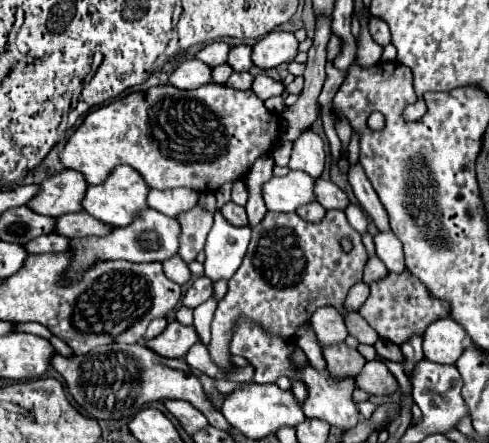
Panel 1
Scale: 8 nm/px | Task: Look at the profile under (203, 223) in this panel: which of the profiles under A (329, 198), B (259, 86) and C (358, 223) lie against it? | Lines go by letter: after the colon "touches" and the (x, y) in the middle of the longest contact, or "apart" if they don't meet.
A: apart
B: apart
C: apart

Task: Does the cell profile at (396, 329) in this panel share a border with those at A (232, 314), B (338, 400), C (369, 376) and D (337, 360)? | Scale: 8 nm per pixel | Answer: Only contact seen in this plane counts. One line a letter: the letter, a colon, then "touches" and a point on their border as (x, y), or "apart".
A: touches (369, 324)
B: apart
C: apart
D: apart

